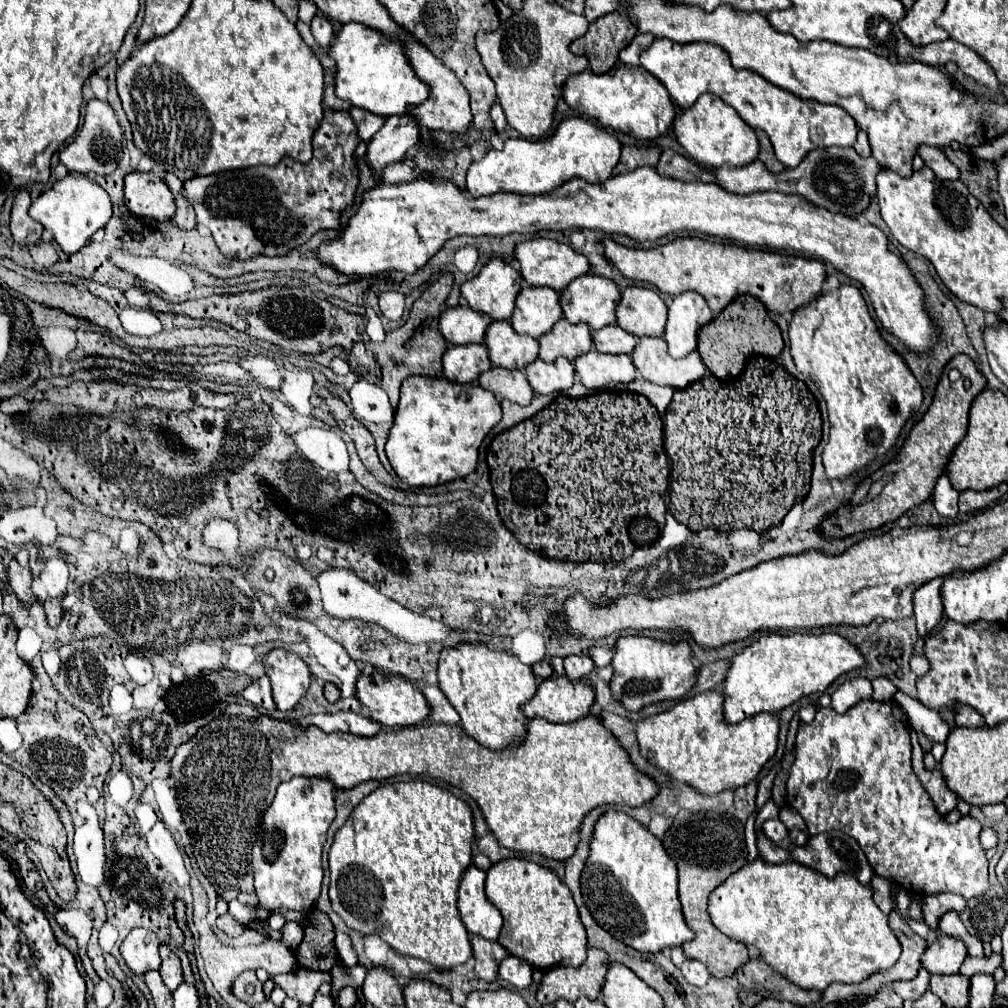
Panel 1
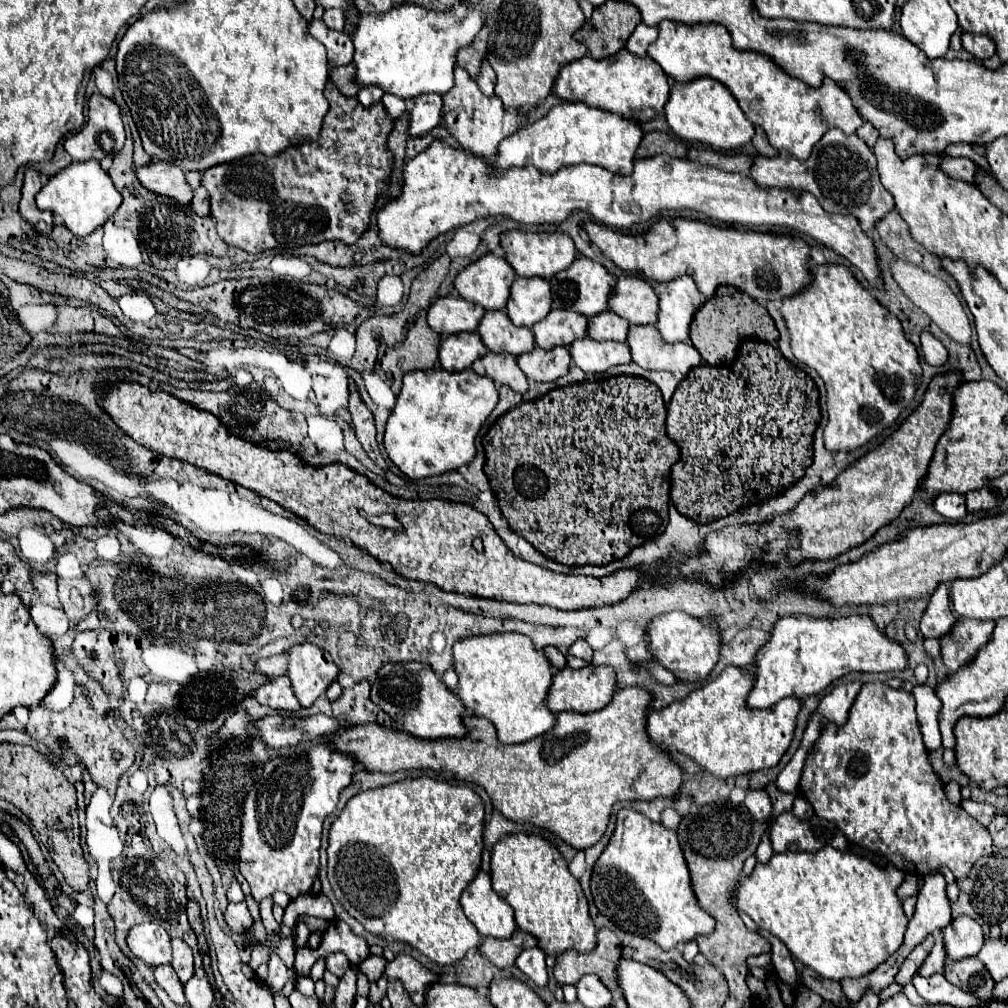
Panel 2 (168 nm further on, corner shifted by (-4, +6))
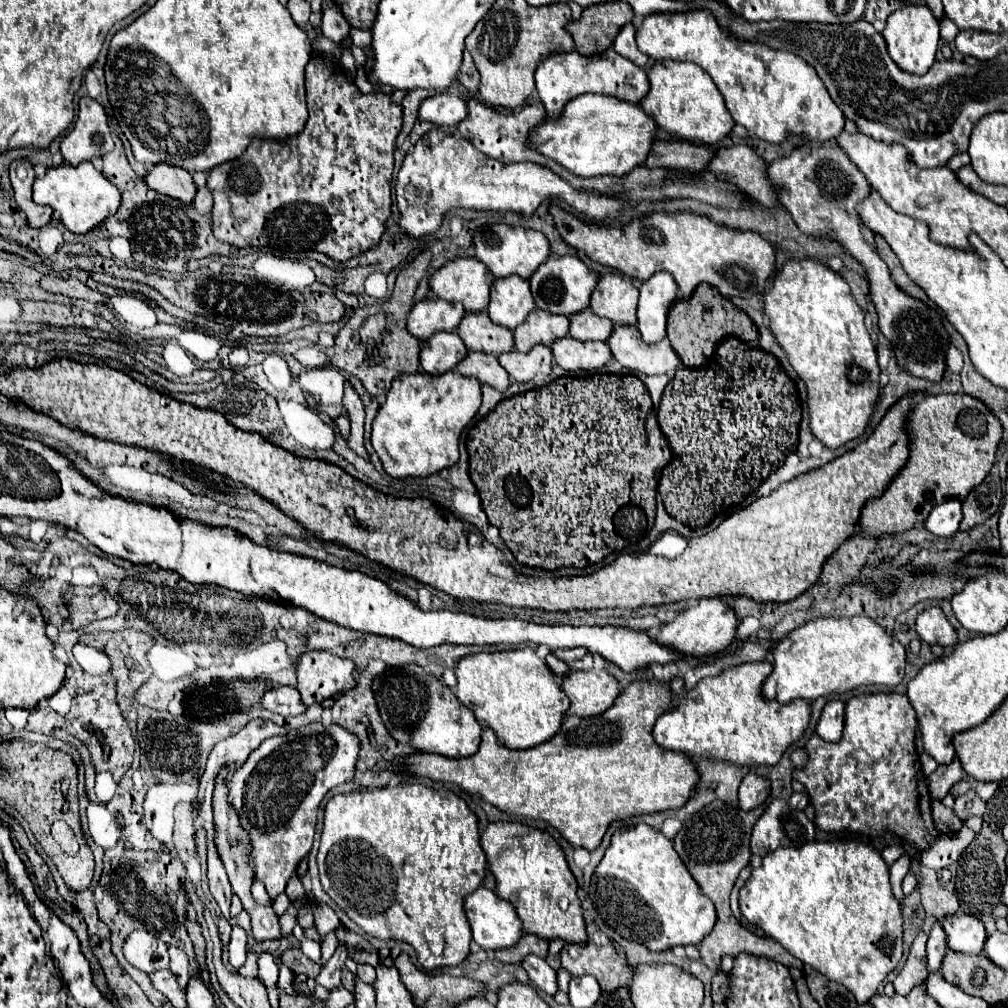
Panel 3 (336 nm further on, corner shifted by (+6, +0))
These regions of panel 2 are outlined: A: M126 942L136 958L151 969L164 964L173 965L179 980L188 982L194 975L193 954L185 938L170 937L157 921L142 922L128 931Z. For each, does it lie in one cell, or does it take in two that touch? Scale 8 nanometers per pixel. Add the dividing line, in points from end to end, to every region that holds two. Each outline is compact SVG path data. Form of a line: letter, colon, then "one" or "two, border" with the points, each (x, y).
A: two, border (172, 937), (170, 940), (170, 963)

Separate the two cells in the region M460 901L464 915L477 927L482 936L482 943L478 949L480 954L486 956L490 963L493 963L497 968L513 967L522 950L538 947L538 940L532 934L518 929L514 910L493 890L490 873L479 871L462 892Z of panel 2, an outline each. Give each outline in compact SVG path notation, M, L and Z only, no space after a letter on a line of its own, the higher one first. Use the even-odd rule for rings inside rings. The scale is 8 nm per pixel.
M479 871L462 892L464 915L484 938L507 939L518 930L514 910L493 890L490 873Z
M518 929L507 939L482 939L478 950L497 968L507 969L515 965L522 950L534 947L538 947L538 940L532 934Z

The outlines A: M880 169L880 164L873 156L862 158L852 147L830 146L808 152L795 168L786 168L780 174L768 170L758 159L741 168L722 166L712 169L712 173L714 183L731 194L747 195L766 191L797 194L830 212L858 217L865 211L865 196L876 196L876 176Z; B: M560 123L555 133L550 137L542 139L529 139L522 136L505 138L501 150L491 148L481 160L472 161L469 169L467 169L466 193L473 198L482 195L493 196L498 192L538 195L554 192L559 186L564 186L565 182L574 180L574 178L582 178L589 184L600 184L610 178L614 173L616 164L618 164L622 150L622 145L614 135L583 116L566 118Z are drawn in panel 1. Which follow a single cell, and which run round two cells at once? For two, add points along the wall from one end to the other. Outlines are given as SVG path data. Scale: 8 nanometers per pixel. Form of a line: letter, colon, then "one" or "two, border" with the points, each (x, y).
A: one
B: one

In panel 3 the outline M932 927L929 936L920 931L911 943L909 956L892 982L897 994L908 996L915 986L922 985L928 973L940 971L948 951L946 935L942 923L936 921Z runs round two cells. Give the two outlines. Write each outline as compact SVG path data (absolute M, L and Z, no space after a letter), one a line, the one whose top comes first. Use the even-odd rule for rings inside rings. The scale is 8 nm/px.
M936 921L932 927L926 947L926 968L928 973L940 971L943 957L946 956L948 951L942 923Z
M920 931L911 943L909 956L902 964L899 974L895 976L892 984L897 994L908 996L915 986L922 985L924 977L928 975L926 968L926 947L928 935Z

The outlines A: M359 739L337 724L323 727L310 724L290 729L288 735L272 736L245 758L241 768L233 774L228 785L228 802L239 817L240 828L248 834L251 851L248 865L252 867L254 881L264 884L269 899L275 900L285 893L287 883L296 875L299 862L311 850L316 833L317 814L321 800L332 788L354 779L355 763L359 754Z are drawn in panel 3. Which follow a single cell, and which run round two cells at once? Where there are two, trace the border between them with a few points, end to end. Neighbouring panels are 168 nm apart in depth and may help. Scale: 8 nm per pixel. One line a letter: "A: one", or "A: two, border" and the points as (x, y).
A: one

